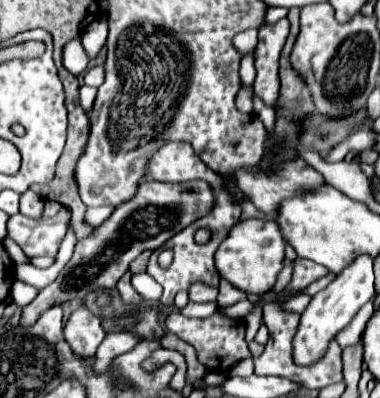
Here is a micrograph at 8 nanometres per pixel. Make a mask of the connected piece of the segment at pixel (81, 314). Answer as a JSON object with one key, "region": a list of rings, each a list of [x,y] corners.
{"region":[[[86,307],[76,309],[64,325],[64,337],[80,357],[92,357],[104,339],[102,321]]]}

